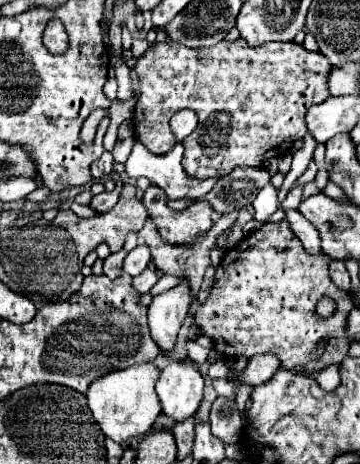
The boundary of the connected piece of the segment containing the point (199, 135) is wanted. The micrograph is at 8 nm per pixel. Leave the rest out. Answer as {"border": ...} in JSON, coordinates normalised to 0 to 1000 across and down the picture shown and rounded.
{"border":[[[675,84],[647,93],[614,88],[581,106],[525,106],[508,97],[431,93],[419,97],[381,131],[375,157],[386,166],[386,205],[369,235],[369,269],[375,295],[436,334],[453,334],[481,321],[492,308],[475,287],[469,256],[503,235],[536,235],[553,252],[542,282],[508,300],[508,364],[519,377],[547,386],[581,381],[625,381],[664,356],[725,360],[742,347],[742,330],[753,321],[753,338],[775,338],[792,321],[803,325],[819,300],[847,295],[853,265],[847,248],[858,231],[897,222],[914,209],[908,192],[908,157],[919,136],[897,114],[853,110],[842,97],[819,88],[797,93],[742,93],[719,101],[692,101]]]}

